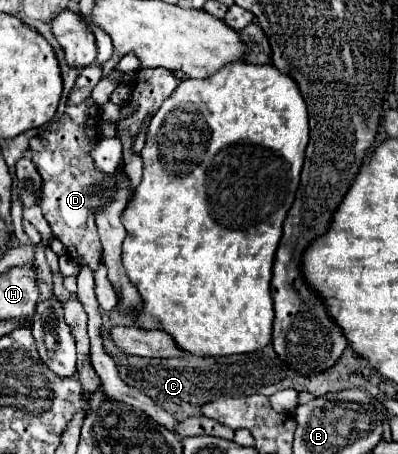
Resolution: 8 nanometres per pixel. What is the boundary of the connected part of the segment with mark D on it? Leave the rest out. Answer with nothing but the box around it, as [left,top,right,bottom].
[31,61,121,311]

